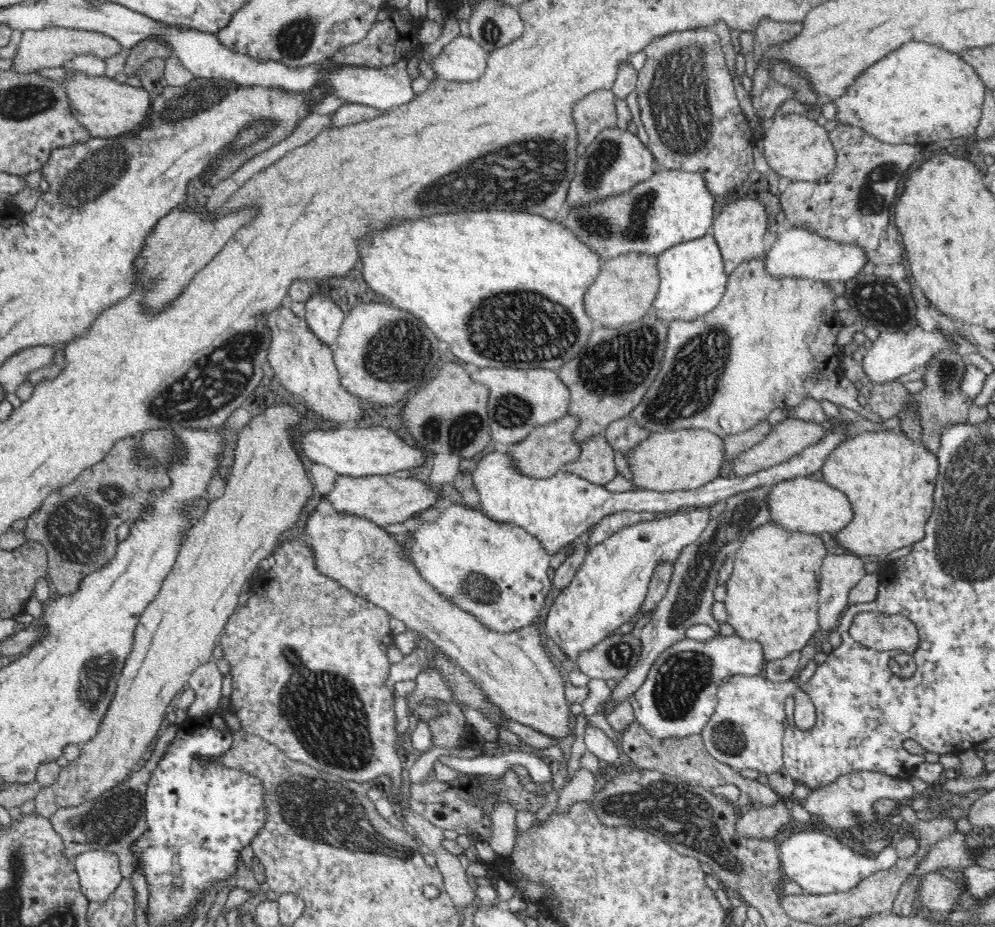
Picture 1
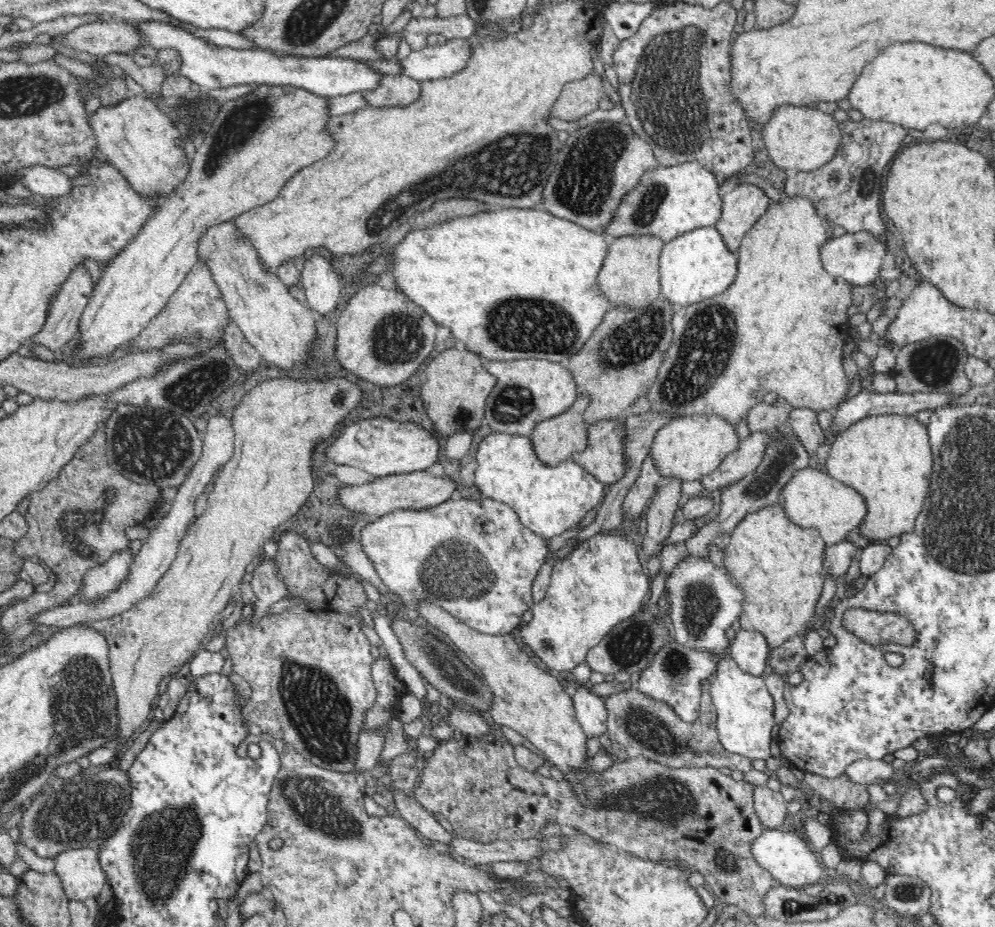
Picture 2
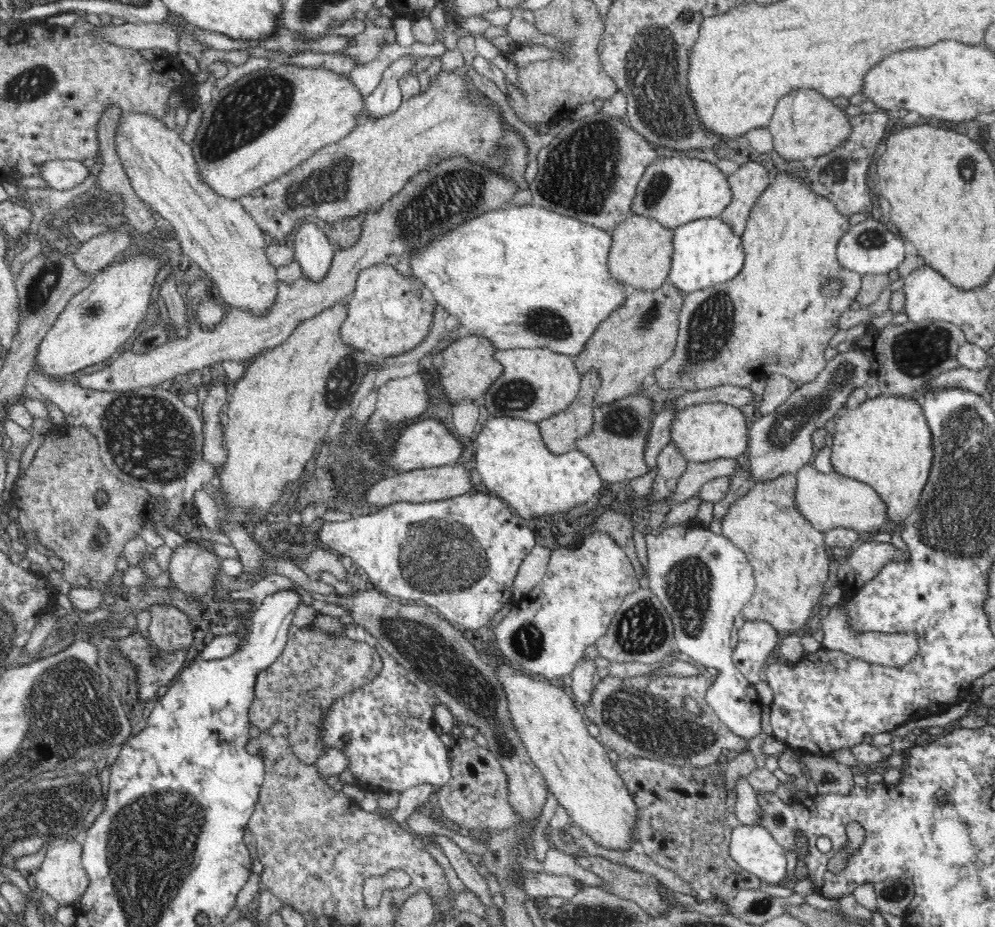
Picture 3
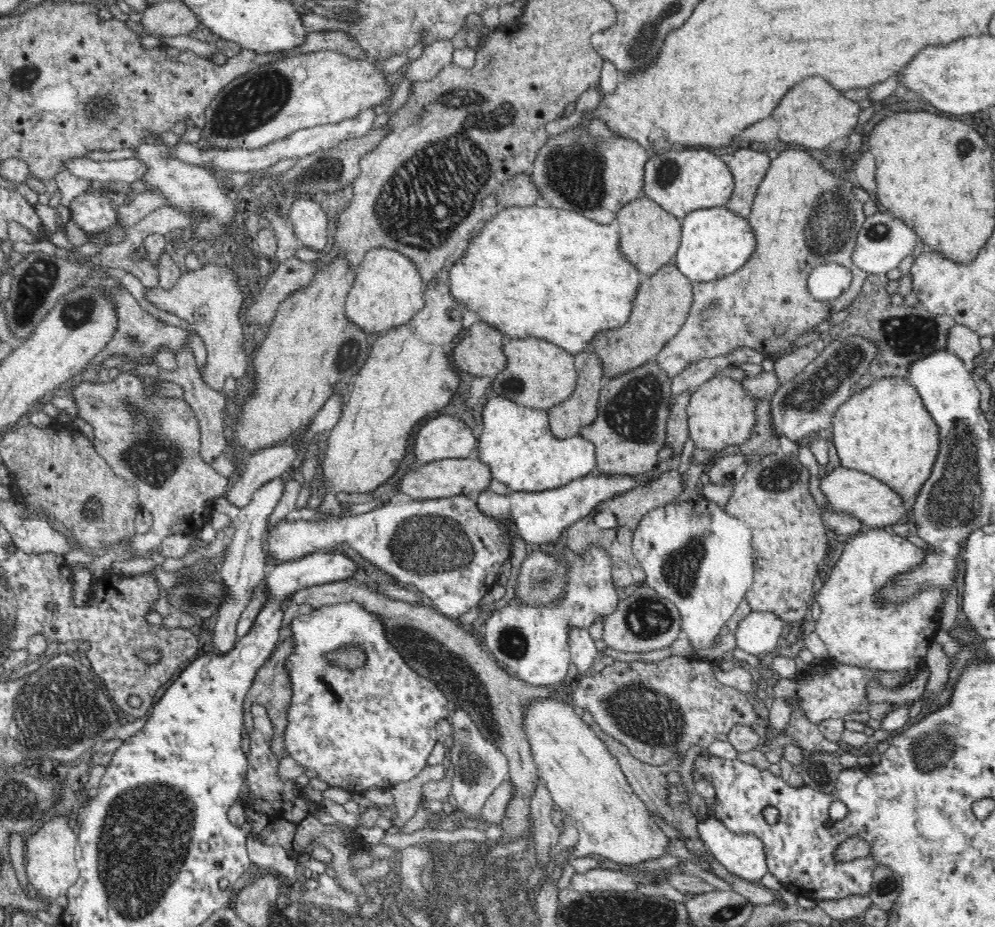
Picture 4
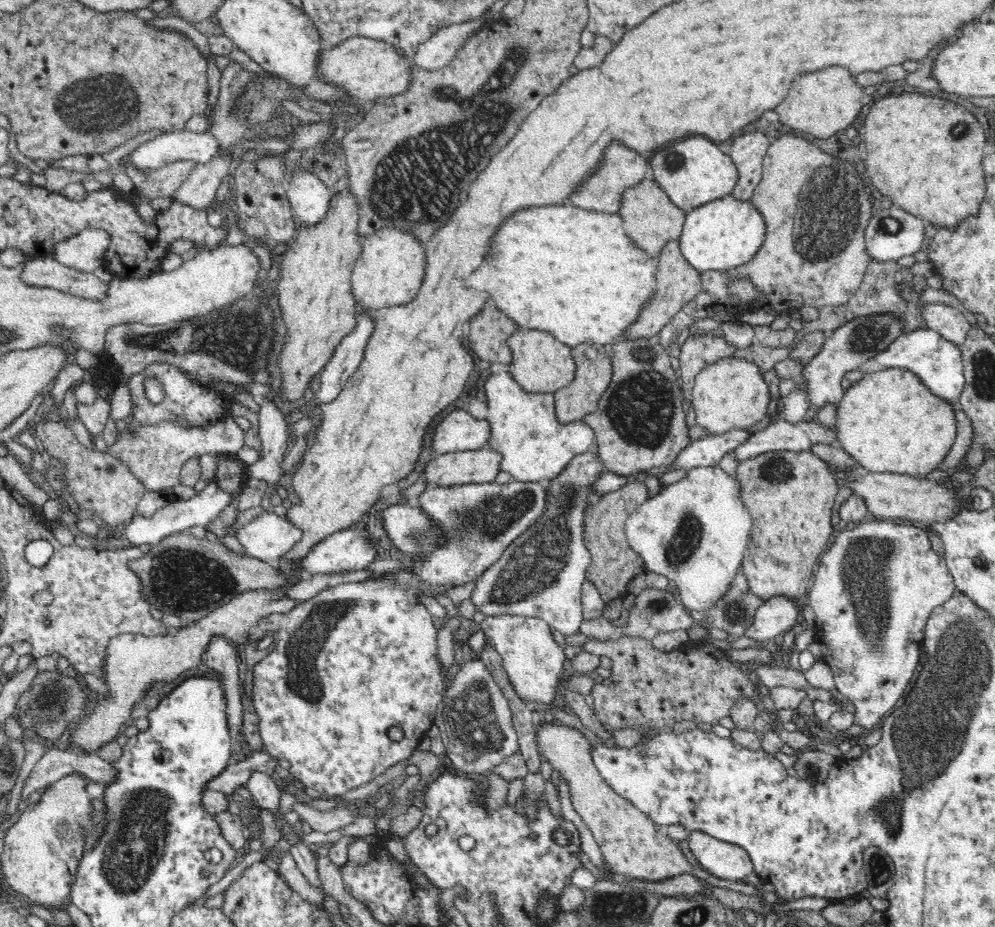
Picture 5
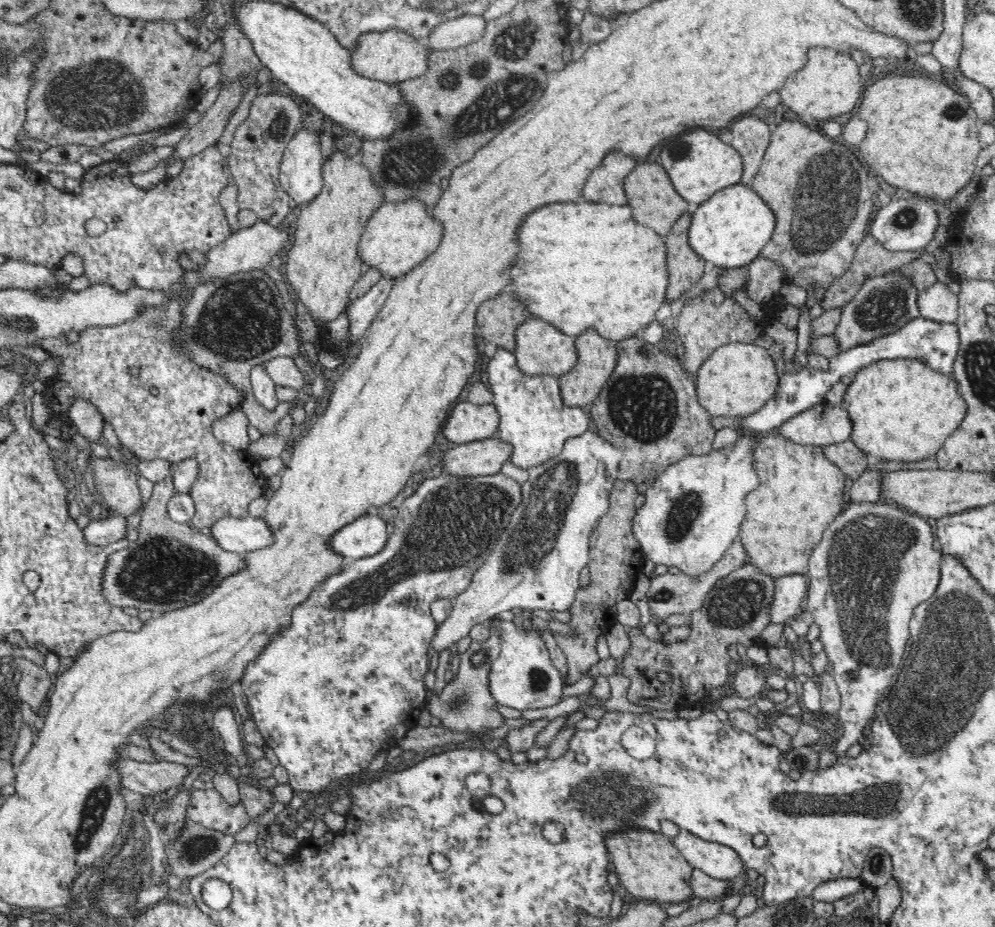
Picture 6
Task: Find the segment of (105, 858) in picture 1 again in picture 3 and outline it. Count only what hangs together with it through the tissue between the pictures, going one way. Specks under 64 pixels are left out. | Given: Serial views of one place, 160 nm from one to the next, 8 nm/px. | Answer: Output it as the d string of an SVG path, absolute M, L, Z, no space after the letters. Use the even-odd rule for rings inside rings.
M58 842L46 850L41 868L31 872L38 888L60 906L70 906L81 898L90 885L80 860L81 842Z

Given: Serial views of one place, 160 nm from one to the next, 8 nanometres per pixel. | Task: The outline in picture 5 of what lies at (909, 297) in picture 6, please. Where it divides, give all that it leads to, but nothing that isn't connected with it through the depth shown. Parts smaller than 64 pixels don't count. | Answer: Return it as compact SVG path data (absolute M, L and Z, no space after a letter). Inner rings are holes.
M880 312L880 314L848 320L846 324L842 324L840 328L828 334L821 351L804 364L803 371L796 379L796 382L801 378L806 383L806 394L810 405L819 409L827 405L839 405L845 393L840 383L844 374L860 368L864 362L870 362L874 354L884 352L890 342L894 342L898 336L902 335L901 320L902 318L897 318L889 312Z

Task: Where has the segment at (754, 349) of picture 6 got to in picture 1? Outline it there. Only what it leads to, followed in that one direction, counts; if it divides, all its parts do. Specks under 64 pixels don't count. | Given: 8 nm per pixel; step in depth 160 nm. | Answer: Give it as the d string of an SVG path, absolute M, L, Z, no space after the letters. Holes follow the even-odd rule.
M704 429L652 433L640 446L626 454L634 490L676 492L696 490L719 477L724 456L724 440Z

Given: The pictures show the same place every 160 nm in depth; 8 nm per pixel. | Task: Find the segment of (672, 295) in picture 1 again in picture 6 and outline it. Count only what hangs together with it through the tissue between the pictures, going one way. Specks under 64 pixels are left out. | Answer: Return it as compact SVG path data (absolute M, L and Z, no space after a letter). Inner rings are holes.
M738 182L714 193L692 214L688 240L691 249L705 262L735 269L748 265L759 256L775 229L774 213L752 187Z

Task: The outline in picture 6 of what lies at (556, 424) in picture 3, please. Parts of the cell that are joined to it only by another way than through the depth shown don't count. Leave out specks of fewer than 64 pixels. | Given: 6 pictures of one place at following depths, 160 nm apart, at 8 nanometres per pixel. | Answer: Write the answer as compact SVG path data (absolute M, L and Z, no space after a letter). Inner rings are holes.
M594 328L584 330L580 336L574 339L577 348L577 363L570 372L566 372L559 377L561 397L564 405L568 407L580 407L588 410L616 366L616 341L602 338L602 335L598 334L598 331Z

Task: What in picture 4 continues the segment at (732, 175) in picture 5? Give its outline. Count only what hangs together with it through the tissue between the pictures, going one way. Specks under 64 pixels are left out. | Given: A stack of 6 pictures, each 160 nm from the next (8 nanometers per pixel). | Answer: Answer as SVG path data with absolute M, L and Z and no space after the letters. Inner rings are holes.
M683 146L651 154L645 166L642 195L653 200L662 211L678 219L696 210L724 207L732 196L735 182L717 150L704 146Z

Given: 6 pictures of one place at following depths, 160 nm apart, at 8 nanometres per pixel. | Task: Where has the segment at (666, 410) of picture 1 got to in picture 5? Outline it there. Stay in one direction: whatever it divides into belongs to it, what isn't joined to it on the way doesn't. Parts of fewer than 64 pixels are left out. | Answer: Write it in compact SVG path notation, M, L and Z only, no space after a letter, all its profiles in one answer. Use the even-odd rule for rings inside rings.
M784 133L776 138L768 146L762 162L760 184L756 186L750 200L755 208L758 208L758 213L765 222L766 234L760 250L746 264L738 268L701 273L700 292L658 333L659 343L666 350L670 350L670 344L676 340L680 344L682 338L692 328L692 323L698 318L704 318L703 322L706 326L720 327L721 322L706 320L706 318L714 318L714 314L730 312L740 316L745 311L757 311L763 307L774 312L790 312L800 310L804 306L834 307L848 302L848 298L859 288L870 260L865 247L864 233L877 206L868 190L864 189L865 184L852 164L824 153L816 144L806 141L805 137ZM740 278L747 278L763 297L749 301L740 301L732 297L728 291L728 284Z

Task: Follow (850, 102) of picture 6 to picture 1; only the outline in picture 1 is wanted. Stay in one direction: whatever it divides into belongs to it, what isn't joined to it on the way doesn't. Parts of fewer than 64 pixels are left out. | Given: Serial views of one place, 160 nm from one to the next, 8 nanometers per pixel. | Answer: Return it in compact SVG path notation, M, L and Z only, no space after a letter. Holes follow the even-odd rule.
M776 114L769 121L761 141L770 170L779 176L786 176L791 182L818 182L836 166L835 148L831 145L826 129L804 115Z

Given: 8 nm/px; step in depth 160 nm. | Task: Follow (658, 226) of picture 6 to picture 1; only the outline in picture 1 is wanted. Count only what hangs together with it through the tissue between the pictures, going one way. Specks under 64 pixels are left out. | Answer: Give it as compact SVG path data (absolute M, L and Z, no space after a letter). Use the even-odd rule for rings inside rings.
M628 252L602 262L598 278L586 290L584 306L595 326L620 328L640 320L651 309L659 287L657 257L641 252Z

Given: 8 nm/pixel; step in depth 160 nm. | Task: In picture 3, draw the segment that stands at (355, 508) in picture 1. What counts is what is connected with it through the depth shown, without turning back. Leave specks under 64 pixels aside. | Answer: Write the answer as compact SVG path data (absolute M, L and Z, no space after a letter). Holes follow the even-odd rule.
M452 463L447 466L433 467L430 469L419 469L376 482L372 488L365 493L365 499L370 506L390 506L398 502L432 502L446 500L469 492L473 487L471 472L464 466Z

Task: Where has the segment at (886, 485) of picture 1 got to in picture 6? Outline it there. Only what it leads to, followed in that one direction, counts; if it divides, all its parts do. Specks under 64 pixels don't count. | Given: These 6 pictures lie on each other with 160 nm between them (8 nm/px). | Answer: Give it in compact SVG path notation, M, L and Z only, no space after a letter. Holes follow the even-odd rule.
M915 358L878 360L868 364L853 375L853 381L843 396L842 405L854 425L850 438L854 445L864 454L888 462L920 462L928 457L934 458L945 441L958 429L968 410L952 374L940 374Z

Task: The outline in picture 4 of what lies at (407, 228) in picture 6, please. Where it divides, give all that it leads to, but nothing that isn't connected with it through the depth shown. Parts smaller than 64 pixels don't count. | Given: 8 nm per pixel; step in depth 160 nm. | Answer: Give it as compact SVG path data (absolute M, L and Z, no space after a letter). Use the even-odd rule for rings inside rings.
M372 248L366 252L361 264L356 268L355 280L345 302L345 315L371 338L386 334L390 328L408 324L418 310L424 308L424 283L418 274L416 265L403 254L389 248Z

